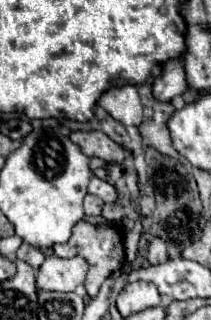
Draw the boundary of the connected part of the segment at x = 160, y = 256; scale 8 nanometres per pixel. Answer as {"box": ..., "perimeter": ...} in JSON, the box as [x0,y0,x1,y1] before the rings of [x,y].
{"box":[146,237,168,265],"perimeter":[[[154,237],[154,239],[150,241],[150,245],[148,245],[148,255],[146,255],[146,259],[148,259],[150,265],[158,265],[158,263],[168,261],[168,253],[166,253],[164,241],[160,241],[158,237]]]}

